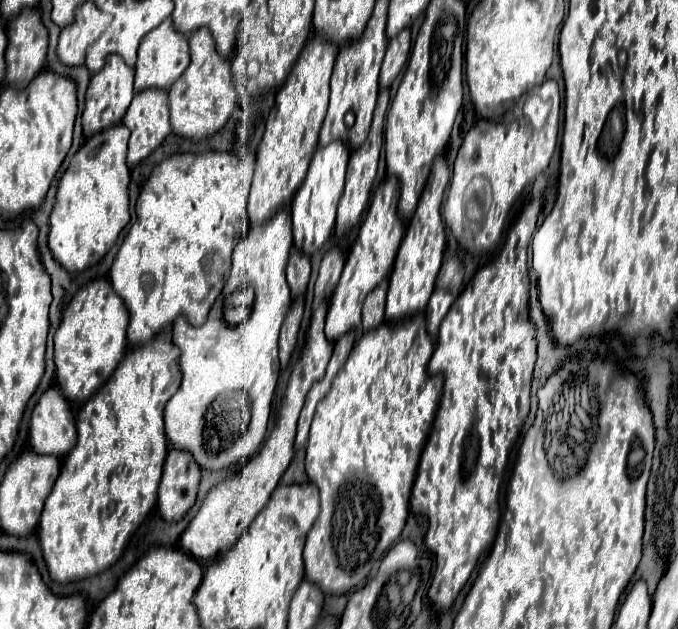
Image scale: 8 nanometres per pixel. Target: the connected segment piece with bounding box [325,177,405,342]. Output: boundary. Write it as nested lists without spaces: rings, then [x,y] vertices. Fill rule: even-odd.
[[[395,177],[386,178],[373,194],[367,216],[359,228],[357,242],[353,244],[353,248],[349,252],[341,280],[329,302],[329,314],[327,314],[327,324],[325,324],[325,336],[329,342],[335,342],[349,330],[353,330],[357,336],[363,334],[363,326],[361,326],[363,300],[383,278],[389,276],[397,250],[399,250],[399,244],[405,234],[405,228],[397,215],[398,196],[399,181]]]

